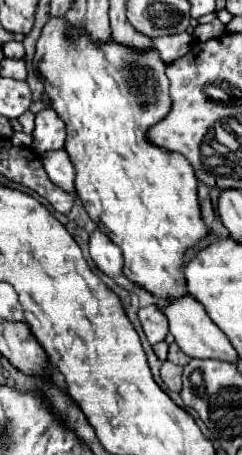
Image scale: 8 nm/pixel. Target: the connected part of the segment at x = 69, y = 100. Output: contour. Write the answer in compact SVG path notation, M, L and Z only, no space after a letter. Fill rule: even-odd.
M51 18L37 42L33 66L45 84L53 110L67 124L65 150L75 166L77 196L101 232L123 250L123 274L131 282L159 300L183 298L189 294L181 270L185 266L185 254L209 236L209 228L201 220L197 178L191 164L181 154L157 148L145 138L149 126L157 124L171 110L165 62L161 62L155 50L137 52L115 42L91 44L87 38L71 40L71 30L63 18Z

